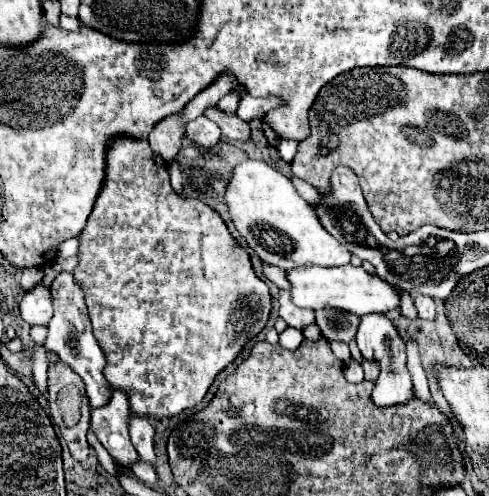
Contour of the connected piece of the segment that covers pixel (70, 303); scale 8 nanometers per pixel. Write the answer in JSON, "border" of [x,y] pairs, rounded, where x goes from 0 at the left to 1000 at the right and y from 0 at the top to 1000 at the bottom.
{"border":[[[119,550],[119,558],[106,571],[106,591],[110,591],[110,639],[98,651],[98,683],[94,700],[110,708],[131,732],[139,732],[155,752],[168,756],[176,772],[176,792],[184,804],[188,825],[221,817],[229,800],[229,784],[221,780],[225,772],[213,760],[213,740],[217,740],[217,720],[209,700],[200,696],[192,671],[188,671],[188,651],[180,643],[180,623],[172,607],[172,587],[155,571],[147,550]]]}

